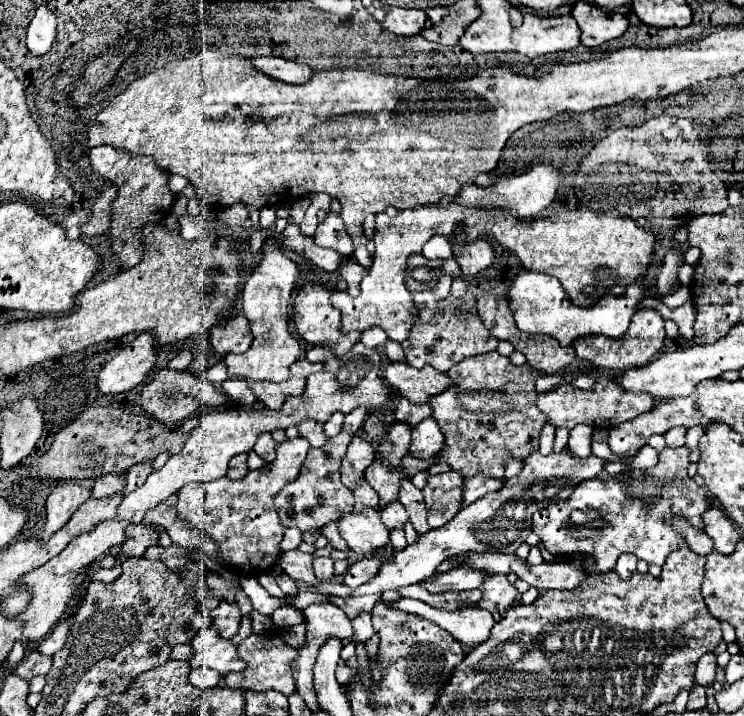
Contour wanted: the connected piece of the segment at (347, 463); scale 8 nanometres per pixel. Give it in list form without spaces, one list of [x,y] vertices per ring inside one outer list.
[[[352,438],[352,442],[348,444],[348,450],[344,454],[344,460],[342,460],[342,468],[340,468],[344,486],[352,488],[354,482],[364,476],[364,470],[374,462],[374,458],[376,458],[376,454],[374,454],[372,444],[368,444],[362,438]]]

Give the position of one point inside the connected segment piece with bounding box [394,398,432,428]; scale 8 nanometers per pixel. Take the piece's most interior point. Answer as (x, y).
(411, 413)

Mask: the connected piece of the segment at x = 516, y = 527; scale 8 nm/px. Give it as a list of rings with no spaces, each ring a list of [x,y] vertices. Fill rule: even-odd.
[[[534,452],[532,456],[524,458],[524,468],[514,478],[504,478],[504,488],[498,492],[490,492],[488,496],[476,500],[468,508],[460,510],[448,524],[434,528],[418,538],[416,544],[406,546],[402,552],[396,552],[394,562],[388,562],[380,568],[376,578],[370,582],[358,586],[350,598],[336,598],[332,596],[332,604],[340,606],[348,618],[354,618],[358,612],[370,612],[374,604],[380,600],[384,590],[392,590],[398,586],[416,584],[424,578],[430,578],[438,564],[442,564],[446,558],[462,554],[462,552],[516,552],[520,544],[524,544],[526,536],[532,532],[532,514],[538,508],[544,508],[548,504],[554,504],[558,500],[564,500],[572,494],[574,484],[594,478],[602,472],[606,460],[600,460],[596,456],[578,458],[574,456],[574,470],[572,470],[572,456],[566,452],[548,454],[542,456],[540,452]]]

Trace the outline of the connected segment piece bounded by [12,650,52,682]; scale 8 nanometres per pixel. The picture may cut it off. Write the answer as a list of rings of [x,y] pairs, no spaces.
[[[32,650],[30,654],[26,654],[26,656],[12,668],[12,674],[16,674],[16,676],[20,676],[22,680],[30,682],[34,676],[46,674],[46,672],[50,670],[50,666],[52,666],[52,658],[42,656],[42,654],[38,654],[38,652]]]

